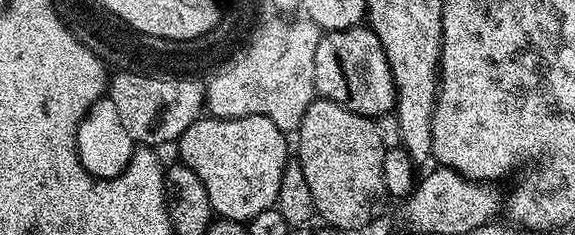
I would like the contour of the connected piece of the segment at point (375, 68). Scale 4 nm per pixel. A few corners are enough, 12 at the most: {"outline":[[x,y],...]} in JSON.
{"outline":[[367,25],[321,34],[314,85],[359,115],[396,106],[382,41]]}

